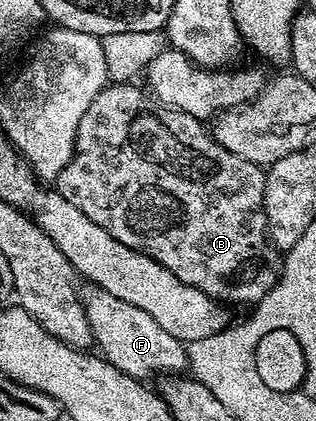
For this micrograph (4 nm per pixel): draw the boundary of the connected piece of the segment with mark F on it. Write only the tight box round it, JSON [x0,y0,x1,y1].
[80,285,187,381]

